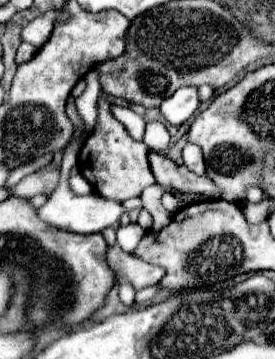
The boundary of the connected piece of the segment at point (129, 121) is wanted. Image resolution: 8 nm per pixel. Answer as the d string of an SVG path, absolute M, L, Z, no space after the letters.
M111 106L111 114L115 114L115 118L125 126L125 130L131 134L131 138L143 140L147 122L137 112L133 112L129 106Z

